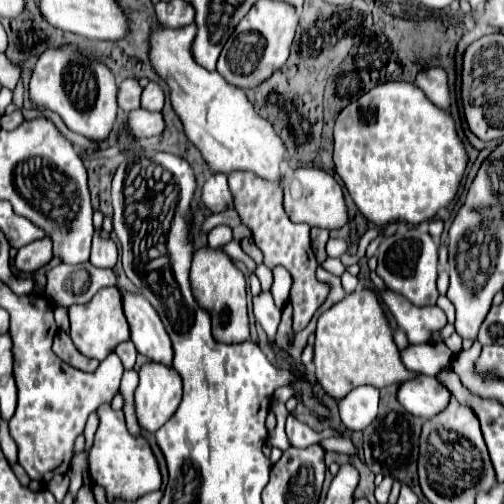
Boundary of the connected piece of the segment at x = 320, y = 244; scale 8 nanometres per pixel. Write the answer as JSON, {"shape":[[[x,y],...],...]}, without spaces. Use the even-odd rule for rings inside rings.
{"shape":[[[312,228],[312,246],[314,246],[314,252],[317,259],[317,262],[324,262],[326,260],[326,240],[329,239],[328,230],[316,230]]]}

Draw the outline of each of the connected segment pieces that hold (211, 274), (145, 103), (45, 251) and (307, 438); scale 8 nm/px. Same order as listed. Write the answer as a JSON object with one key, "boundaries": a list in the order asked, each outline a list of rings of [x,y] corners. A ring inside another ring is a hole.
{"boundaries":[[[[200,248],[190,266],[190,286],[200,308],[212,318],[212,336],[222,344],[238,344],[248,340],[248,306],[246,306],[246,278],[232,264],[220,248]]],[[[150,82],[144,90],[142,90],[142,98],[140,98],[140,106],[144,110],[150,110],[150,112],[160,112],[162,106],[164,106],[164,92],[158,84]]],[[[46,236],[42,240],[30,242],[28,246],[20,248],[16,258],[14,258],[14,266],[18,270],[40,270],[42,266],[46,266],[52,260],[52,240]]],[[[290,414],[288,420],[286,420],[286,434],[288,434],[288,440],[290,440],[292,444],[296,444],[298,448],[306,448],[306,446],[310,446],[310,444],[314,444],[314,442],[320,442],[320,440],[324,438],[342,437],[341,433],[331,427],[325,428],[321,434],[316,434],[316,432],[310,430],[306,424],[298,422],[292,414]]]]}

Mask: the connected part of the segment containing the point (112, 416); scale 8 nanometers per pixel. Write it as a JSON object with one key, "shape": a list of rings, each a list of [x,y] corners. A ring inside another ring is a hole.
{"shape":[[[102,404],[98,410],[98,430],[94,436],[94,444],[88,452],[88,464],[90,464],[90,476],[94,482],[98,482],[106,492],[108,498],[124,496],[126,500],[134,500],[136,496],[144,496],[148,492],[160,490],[162,476],[158,470],[158,462],[148,446],[148,442],[140,436],[134,438],[126,430],[124,412],[112,410],[110,404]]]}

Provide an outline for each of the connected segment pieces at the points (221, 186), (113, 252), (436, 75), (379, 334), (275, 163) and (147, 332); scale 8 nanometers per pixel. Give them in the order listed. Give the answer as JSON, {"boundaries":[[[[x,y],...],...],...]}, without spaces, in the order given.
{"boundaries":[[[[212,174],[204,186],[202,186],[202,202],[212,212],[222,212],[226,208],[232,208],[234,200],[228,190],[228,182],[224,174]]],[[[94,232],[94,242],[92,242],[92,256],[90,262],[98,268],[114,268],[118,260],[118,246],[112,238],[102,240],[100,232]]],[[[426,68],[416,74],[414,84],[426,94],[426,98],[442,110],[450,108],[450,92],[446,72],[442,68]]],[[[360,288],[348,294],[342,302],[334,304],[330,310],[324,312],[324,316],[318,318],[314,340],[314,366],[316,382],[334,400],[344,398],[350,390],[364,384],[384,388],[419,376],[404,368],[398,346],[394,344],[392,332],[384,318],[379,295],[368,288]]],[[[156,26],[148,40],[148,60],[158,76],[168,84],[170,104],[184,126],[186,138],[200,150],[210,172],[234,172],[246,170],[258,178],[280,184],[280,164],[286,154],[282,138],[274,132],[272,124],[256,114],[246,94],[228,84],[218,72],[210,72],[194,62],[190,48],[196,36],[196,26],[184,26],[180,30]]],[[[122,290],[122,296],[124,296],[124,314],[128,318],[132,332],[130,340],[134,342],[138,354],[170,368],[174,352],[170,336],[160,316],[142,294],[130,294]]]]}

